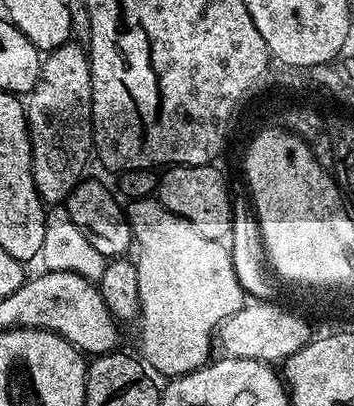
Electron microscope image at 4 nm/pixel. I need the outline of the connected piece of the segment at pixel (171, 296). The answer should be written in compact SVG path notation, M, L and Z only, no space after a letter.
M134 200L128 205L127 215L135 237L135 253L137 252L135 263L139 274L141 303L140 355L154 373L162 372L165 378L186 376L210 363L209 351L213 344L215 348L215 333L224 320L231 318L231 314L235 314L246 304L246 289L235 274L230 249L220 240L203 238L203 234L199 234L199 230L195 230L191 222L179 218L174 212L168 212L160 200Z

